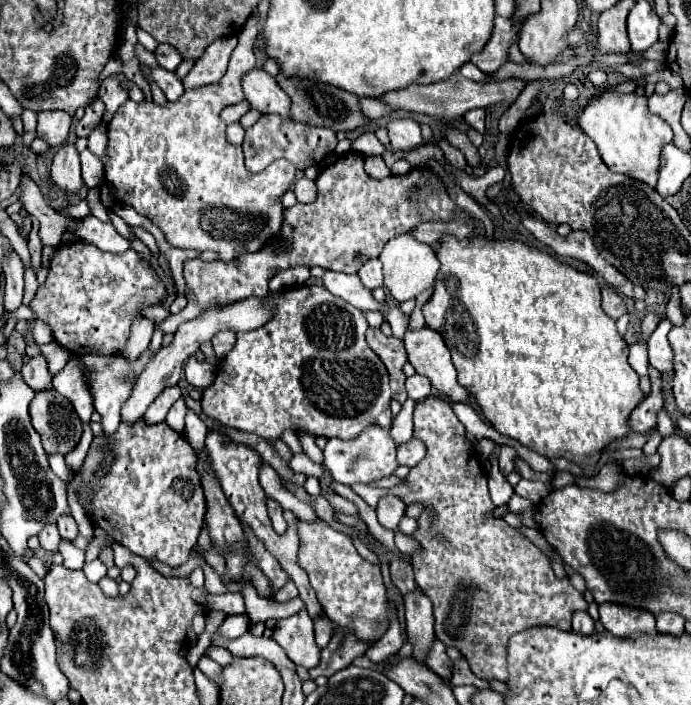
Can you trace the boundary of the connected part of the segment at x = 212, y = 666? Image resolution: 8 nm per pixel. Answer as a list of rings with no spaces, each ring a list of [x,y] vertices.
[[[202,655],[200,657],[200,661],[198,661],[198,669],[206,675],[206,677],[210,677],[212,681],[216,681],[218,683],[218,675],[220,675],[220,665],[216,663],[216,661],[212,661],[210,657],[206,657],[206,655]]]

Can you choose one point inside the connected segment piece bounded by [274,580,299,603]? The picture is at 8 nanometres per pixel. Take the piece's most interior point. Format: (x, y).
(289, 591)

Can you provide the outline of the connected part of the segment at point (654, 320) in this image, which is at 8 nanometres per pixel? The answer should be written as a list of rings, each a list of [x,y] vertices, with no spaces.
[[[646,313],[644,315],[644,319],[642,319],[642,339],[646,341],[652,333],[654,333],[654,329],[658,327],[658,323],[660,323],[660,313]]]

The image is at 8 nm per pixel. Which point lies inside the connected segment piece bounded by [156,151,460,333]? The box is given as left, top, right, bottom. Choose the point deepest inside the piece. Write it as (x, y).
(354, 215)

